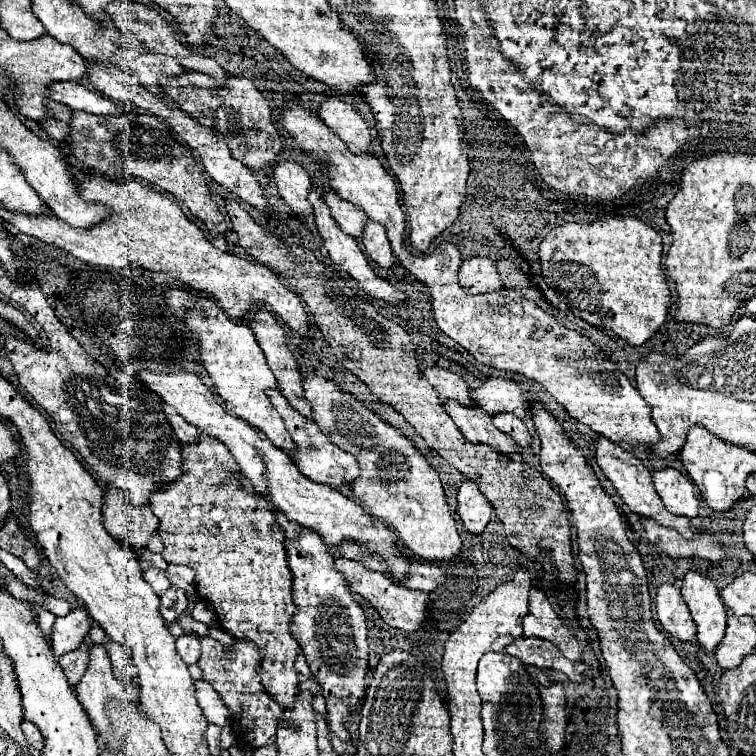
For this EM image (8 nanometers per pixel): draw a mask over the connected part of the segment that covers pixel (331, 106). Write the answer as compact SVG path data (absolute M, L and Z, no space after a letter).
M337 96L327 98L321 104L319 118L347 144L353 154L369 154L373 134L365 118L353 104L339 100Z

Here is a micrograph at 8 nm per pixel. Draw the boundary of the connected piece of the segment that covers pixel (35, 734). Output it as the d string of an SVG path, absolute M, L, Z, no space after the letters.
M23 720L21 726L23 726L23 734L25 734L27 742L29 742L33 748L41 750L41 748L43 748L43 736L41 736L41 732L39 732L31 722L27 722L27 720Z

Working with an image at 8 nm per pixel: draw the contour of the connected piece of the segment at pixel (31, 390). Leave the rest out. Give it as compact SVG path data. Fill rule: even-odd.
M7 338L5 352L21 386L27 390L27 394L33 396L37 404L47 410L63 440L67 440L79 452L83 462L97 472L105 486L117 486L131 498L137 508L143 508L149 506L153 492L183 476L181 444L167 420L167 414L163 412L163 404L149 390L141 390L135 384L117 384L117 380L107 374L99 362L93 364L93 360L89 360L87 352L81 348L61 346L51 350L47 346L35 346L19 338Z

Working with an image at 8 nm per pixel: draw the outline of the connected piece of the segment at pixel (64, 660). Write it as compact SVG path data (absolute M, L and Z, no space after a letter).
M87 638L73 652L59 656L59 664L65 670L69 684L75 686L79 682L79 678L83 676L87 664L89 664L89 642L87 642Z

